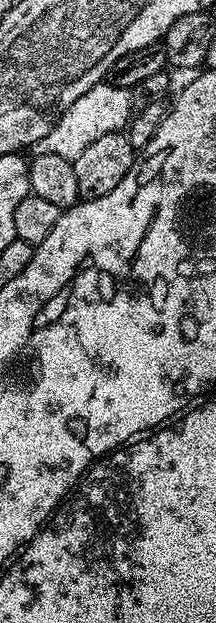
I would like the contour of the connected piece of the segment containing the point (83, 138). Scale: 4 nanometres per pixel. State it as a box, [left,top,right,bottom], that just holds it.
[33,82,132,162]

